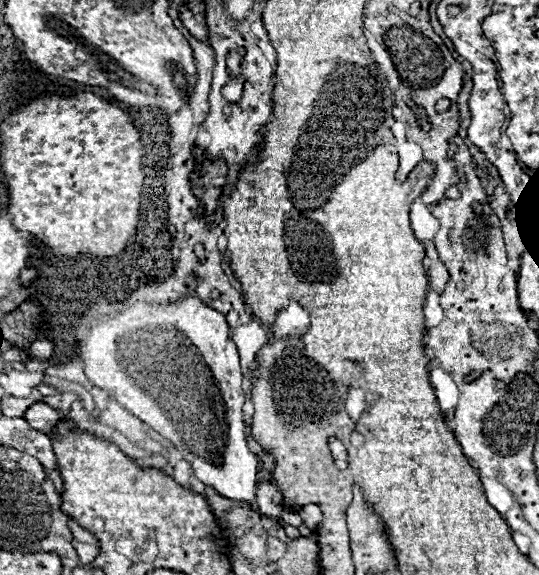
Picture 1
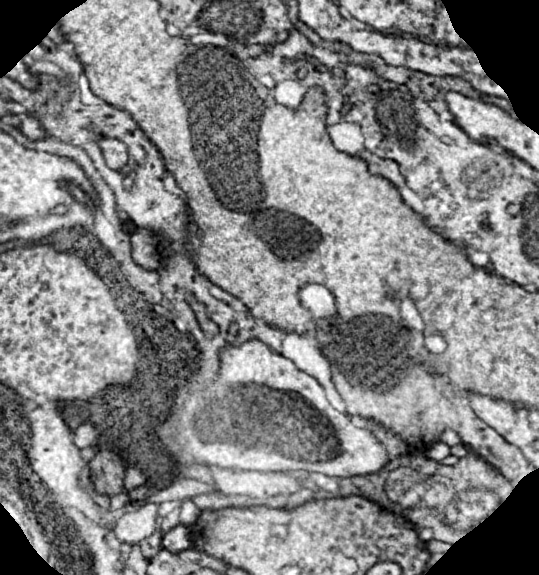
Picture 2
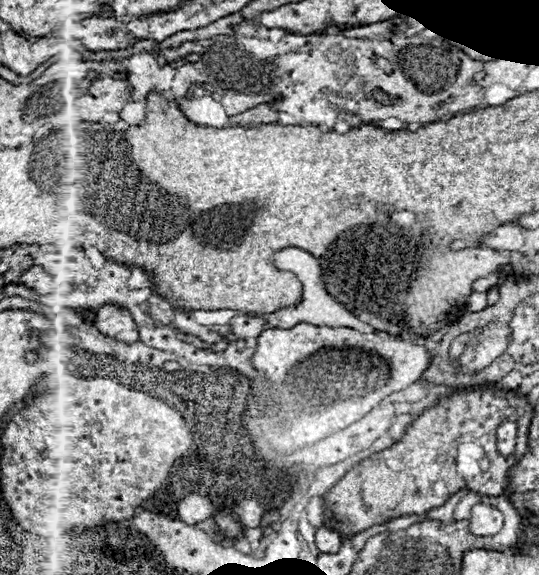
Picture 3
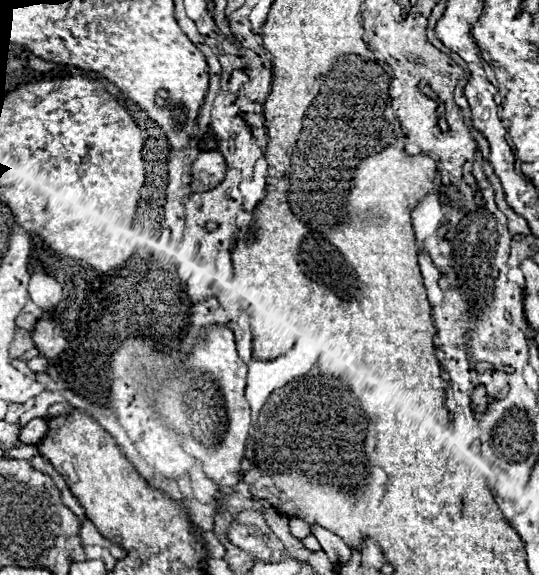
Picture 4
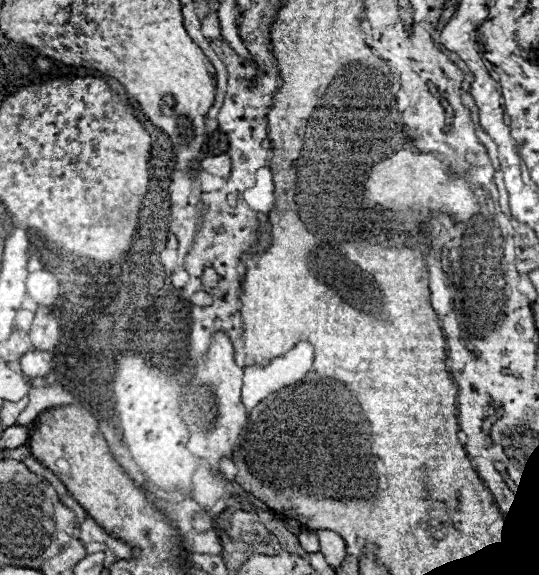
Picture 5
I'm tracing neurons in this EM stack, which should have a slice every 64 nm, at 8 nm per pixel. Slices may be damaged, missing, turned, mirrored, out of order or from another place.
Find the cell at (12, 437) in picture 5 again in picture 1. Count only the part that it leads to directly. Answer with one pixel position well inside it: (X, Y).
(42, 416)

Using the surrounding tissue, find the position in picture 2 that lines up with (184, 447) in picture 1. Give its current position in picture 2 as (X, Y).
(308, 464)

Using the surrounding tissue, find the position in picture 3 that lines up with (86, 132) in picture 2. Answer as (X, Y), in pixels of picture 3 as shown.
(0, 283)

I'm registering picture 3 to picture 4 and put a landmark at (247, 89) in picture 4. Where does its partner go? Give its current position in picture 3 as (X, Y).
(47, 270)

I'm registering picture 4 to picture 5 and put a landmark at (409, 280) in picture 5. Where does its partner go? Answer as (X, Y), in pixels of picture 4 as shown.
(404, 277)

